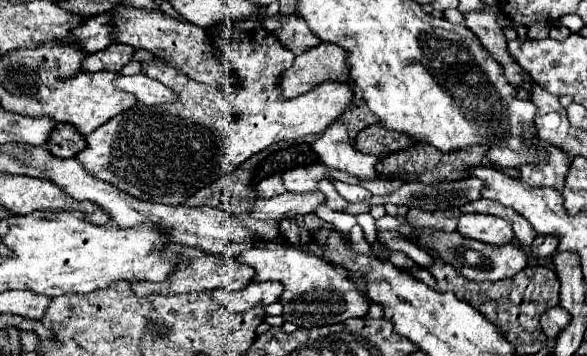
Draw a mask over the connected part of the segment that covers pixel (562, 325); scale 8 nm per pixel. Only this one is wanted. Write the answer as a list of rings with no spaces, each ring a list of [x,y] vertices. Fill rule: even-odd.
[[[553,306],[549,308],[543,318],[541,318],[541,328],[543,328],[543,334],[553,340],[561,330],[565,330],[571,322],[571,314],[563,308],[563,306]]]

